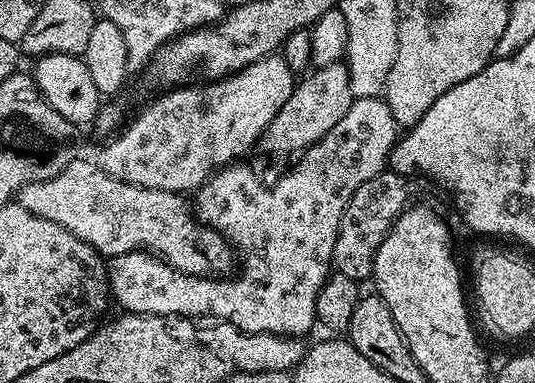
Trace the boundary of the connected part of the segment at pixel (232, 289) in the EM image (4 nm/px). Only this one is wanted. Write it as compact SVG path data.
M363 96L355 99L348 114L344 114L344 118L340 118L340 122L336 122L336 126L332 126L324 138L301 153L291 163L295 164L271 188L262 184L261 178L248 165L242 164L246 162L235 162L218 169L193 193L192 204L198 223L219 232L235 253L240 254L242 276L235 275L233 279L189 276L151 252L125 252L113 257L108 264L108 283L113 303L115 300L122 310L136 314L191 318L218 316L214 318L228 318L229 324L241 332L305 337L305 332L315 327L318 319L316 298L332 271L336 234L344 224L344 206L348 206L348 198L352 198L352 194L356 194L364 182L384 171L399 136L400 129L385 99Z

